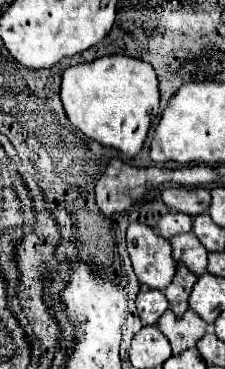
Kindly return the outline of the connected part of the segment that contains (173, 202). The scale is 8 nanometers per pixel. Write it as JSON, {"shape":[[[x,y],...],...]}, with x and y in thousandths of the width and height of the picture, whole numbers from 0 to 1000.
{"shape":[[[733,509],[716,542],[751,569],[787,569],[840,585],[884,585],[929,569],[929,515],[920,509]]]}

